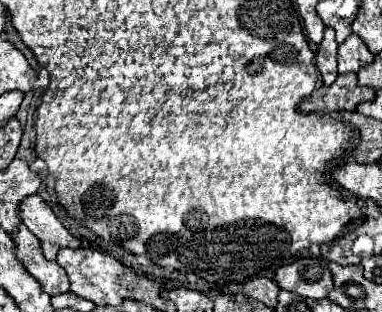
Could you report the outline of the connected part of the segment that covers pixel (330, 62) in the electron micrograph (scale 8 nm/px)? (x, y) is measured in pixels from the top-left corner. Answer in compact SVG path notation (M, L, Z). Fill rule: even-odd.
M326 27L324 39L318 45L318 53L316 53L316 67L318 67L320 75L322 75L324 85L330 85L338 77L338 71L336 71L336 47L338 47L338 43L334 39L334 31L330 27Z

